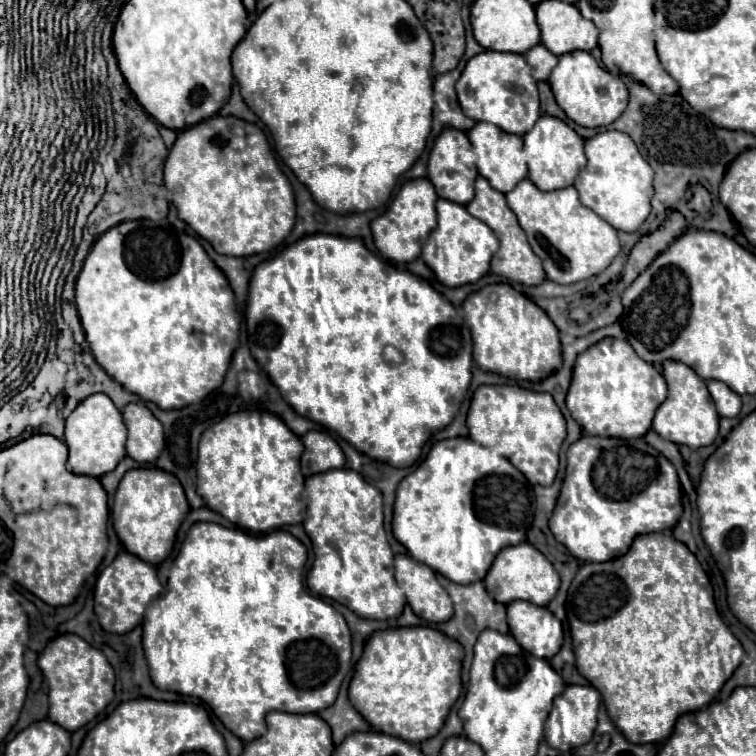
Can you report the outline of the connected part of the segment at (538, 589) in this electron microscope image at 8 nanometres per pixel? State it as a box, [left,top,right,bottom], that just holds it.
[483,542,559,606]

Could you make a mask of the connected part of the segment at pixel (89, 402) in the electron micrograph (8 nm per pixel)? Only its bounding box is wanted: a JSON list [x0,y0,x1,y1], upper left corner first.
[65,394,127,478]

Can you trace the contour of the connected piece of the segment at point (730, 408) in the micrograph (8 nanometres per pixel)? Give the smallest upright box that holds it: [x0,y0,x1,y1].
[707,380,741,418]

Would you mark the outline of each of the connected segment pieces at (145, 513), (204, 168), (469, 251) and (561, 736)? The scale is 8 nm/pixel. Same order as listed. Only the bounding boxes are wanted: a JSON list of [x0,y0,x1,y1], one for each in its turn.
[[113,468,189,566],[165,116,295,256],[421,200,499,288],[544,686,599,752]]

